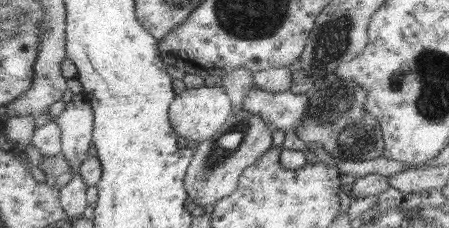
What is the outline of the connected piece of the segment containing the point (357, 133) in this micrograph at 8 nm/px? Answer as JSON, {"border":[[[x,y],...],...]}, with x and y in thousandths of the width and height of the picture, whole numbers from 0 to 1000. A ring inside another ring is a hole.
{"border":[[[751,351],[757,364],[737,368],[728,399],[708,377],[690,408],[686,518],[675,518],[675,535],[657,553],[655,583],[679,627],[690,610],[724,632],[724,654],[755,697],[804,706],[849,689],[860,627],[840,518],[813,474],[817,395],[786,355]]]}

